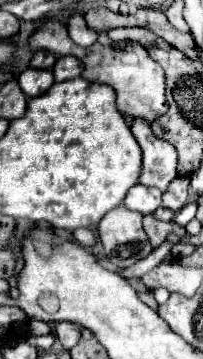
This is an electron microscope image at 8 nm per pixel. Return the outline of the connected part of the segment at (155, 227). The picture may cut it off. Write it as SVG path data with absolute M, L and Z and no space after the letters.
M144 215L144 231L152 243L152 247L160 247L164 241L166 241L166 235L170 231L178 233L180 237L184 235L184 229L182 227L176 227L174 223L164 223L164 221L158 221L154 215Z

